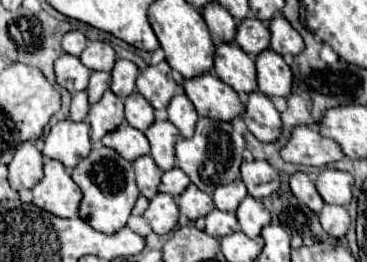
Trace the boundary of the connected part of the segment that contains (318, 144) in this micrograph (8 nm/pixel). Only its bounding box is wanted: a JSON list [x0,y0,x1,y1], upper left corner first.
[280,125,344,167]

